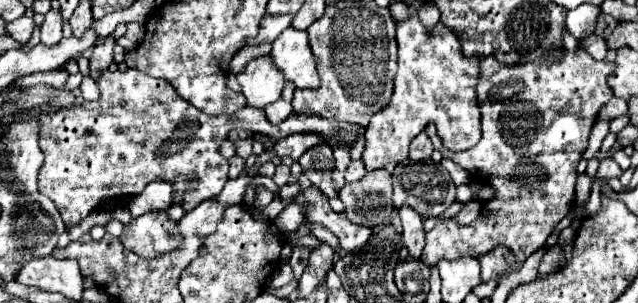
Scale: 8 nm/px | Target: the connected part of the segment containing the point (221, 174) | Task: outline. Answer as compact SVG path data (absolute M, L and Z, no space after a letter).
M134 68L126 72L104 70L98 78L98 88L100 100L42 116L40 150L44 152L44 164L38 176L38 190L54 200L66 226L78 224L104 200L114 196L138 196L152 180L164 180L174 188L176 176L180 174L188 176L184 180L186 192L182 210L186 214L192 212L202 200L220 194L226 184L228 160L220 154L220 146L234 128L278 138L286 138L294 132L318 132L326 138L328 146L334 146L338 138L346 138L346 142L352 144L356 134L364 132L364 128L356 124L326 122L304 114L290 114L286 122L270 126L264 110L250 106L240 108L232 116L208 116L176 94L166 80L152 78Z

